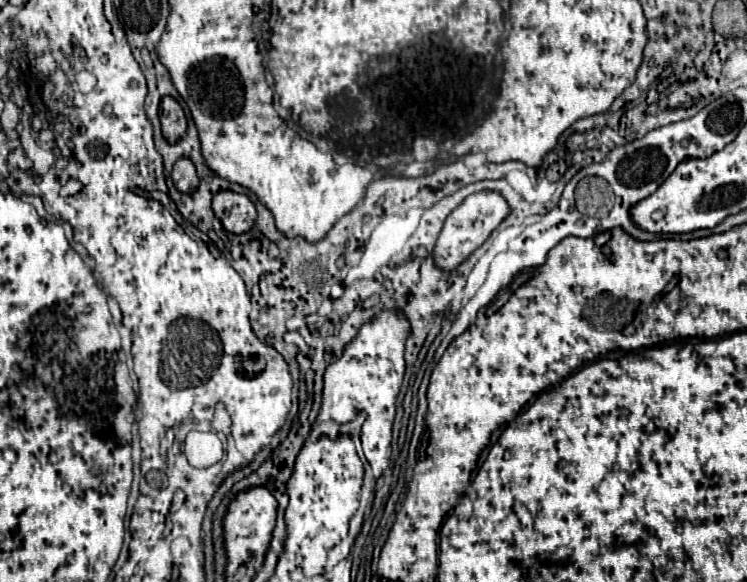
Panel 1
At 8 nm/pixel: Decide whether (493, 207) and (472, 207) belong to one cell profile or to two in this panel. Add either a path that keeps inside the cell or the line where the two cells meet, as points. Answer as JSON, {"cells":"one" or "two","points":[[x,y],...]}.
{"cells":"one","points":[[484,203]]}

